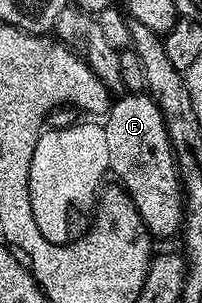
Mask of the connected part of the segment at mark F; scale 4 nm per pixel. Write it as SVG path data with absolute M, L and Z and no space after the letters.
M126 93L110 105L103 125L107 134L112 177L133 197L143 224L154 239L169 238L182 229L185 221L185 192L177 176L167 124L148 93Z

